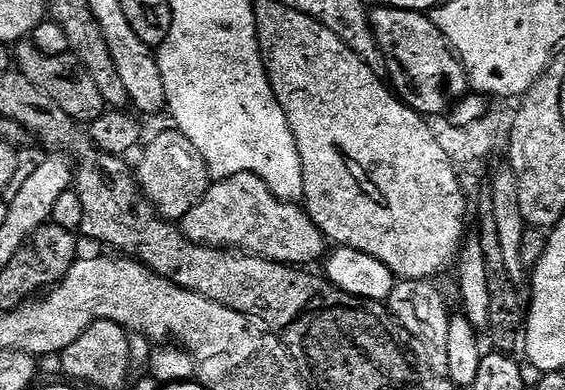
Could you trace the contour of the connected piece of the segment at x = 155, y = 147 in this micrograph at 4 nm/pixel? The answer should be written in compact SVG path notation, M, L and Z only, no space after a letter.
M168 129L149 139L146 140L147 148L146 143L142 148L143 156L137 166L139 189L164 219L182 221L185 213L189 213L193 205L202 201L204 193L213 182L207 171L207 163L201 153L197 153L193 141L189 141L189 137L179 131Z

